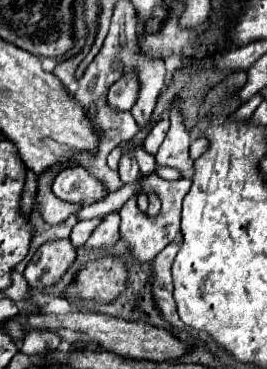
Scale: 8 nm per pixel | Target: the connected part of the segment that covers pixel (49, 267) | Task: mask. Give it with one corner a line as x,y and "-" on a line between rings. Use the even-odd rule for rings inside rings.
70,240
48,242
36,252
36,256
26,266
24,278
30,288
42,292
46,286
56,284
62,278
62,274
68,270
74,258
76,250

